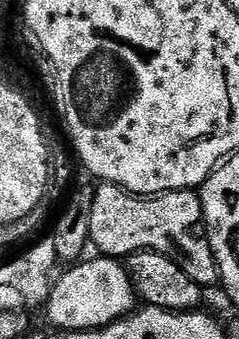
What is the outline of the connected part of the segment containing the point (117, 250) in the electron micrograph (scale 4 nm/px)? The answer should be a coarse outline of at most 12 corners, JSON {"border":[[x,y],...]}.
{"border":[[99,187],[89,245],[142,251],[219,285],[195,191],[139,196]]}

